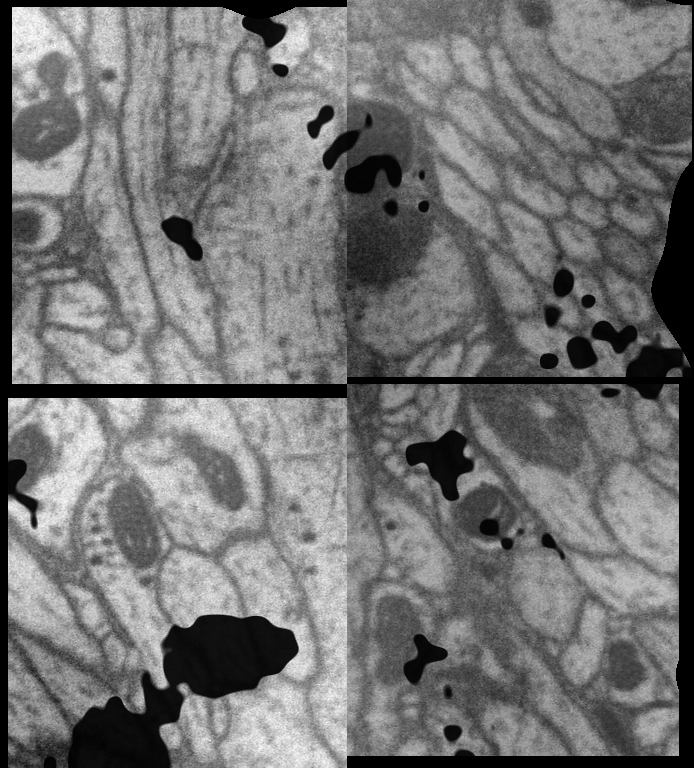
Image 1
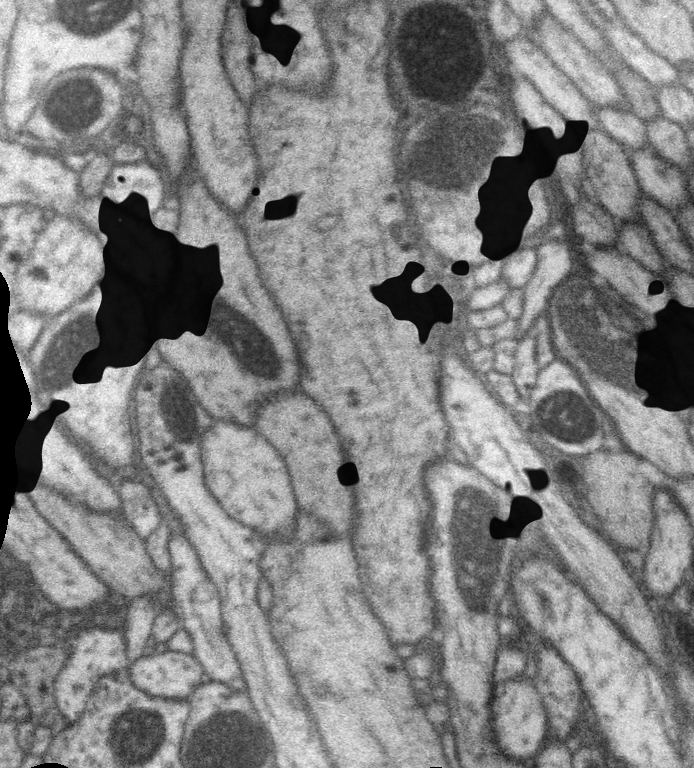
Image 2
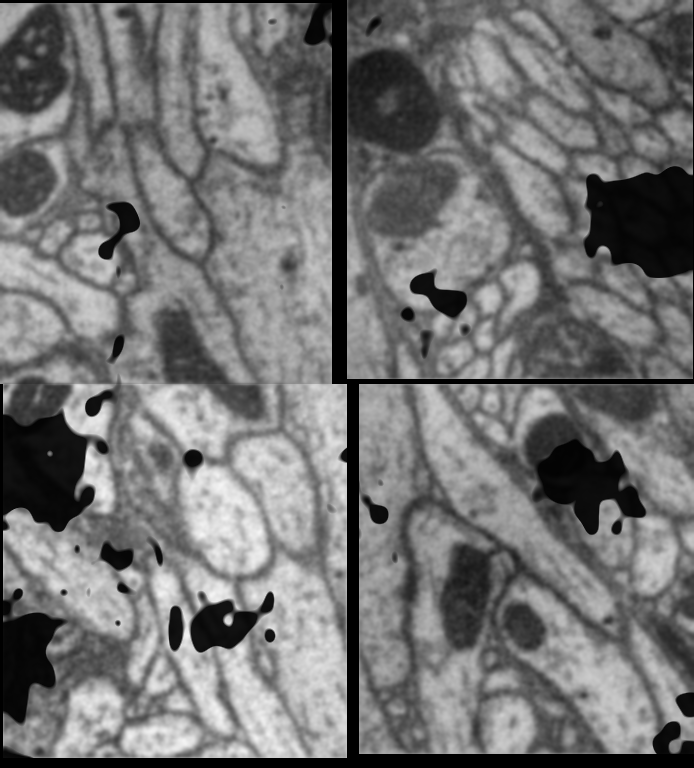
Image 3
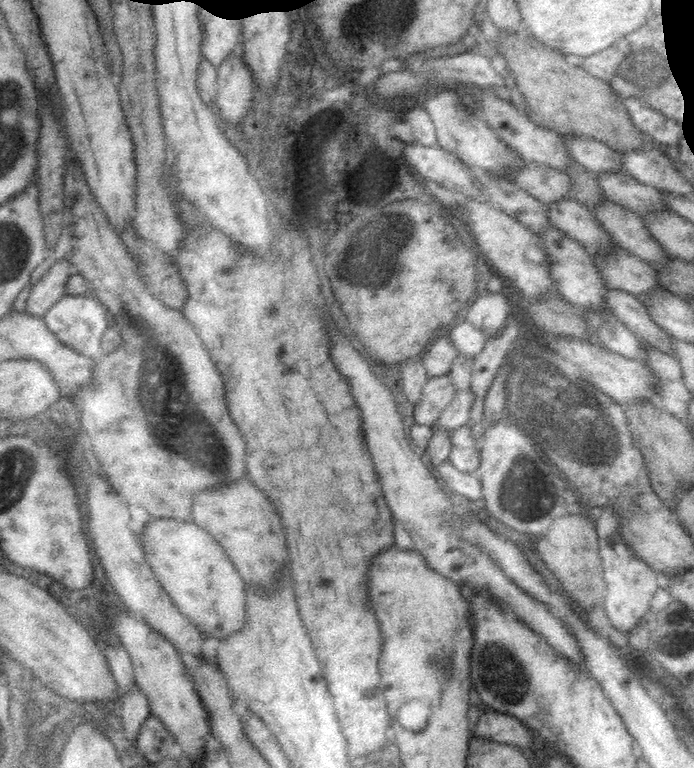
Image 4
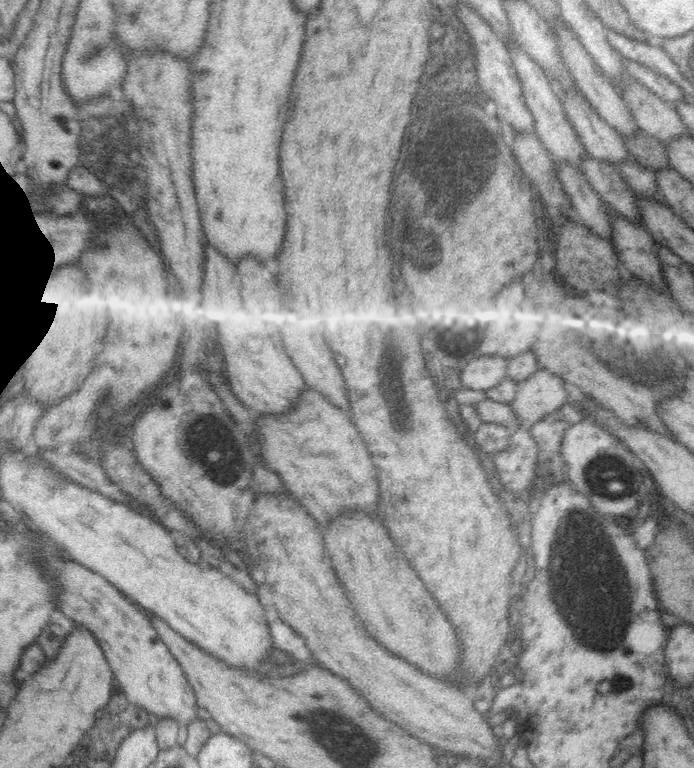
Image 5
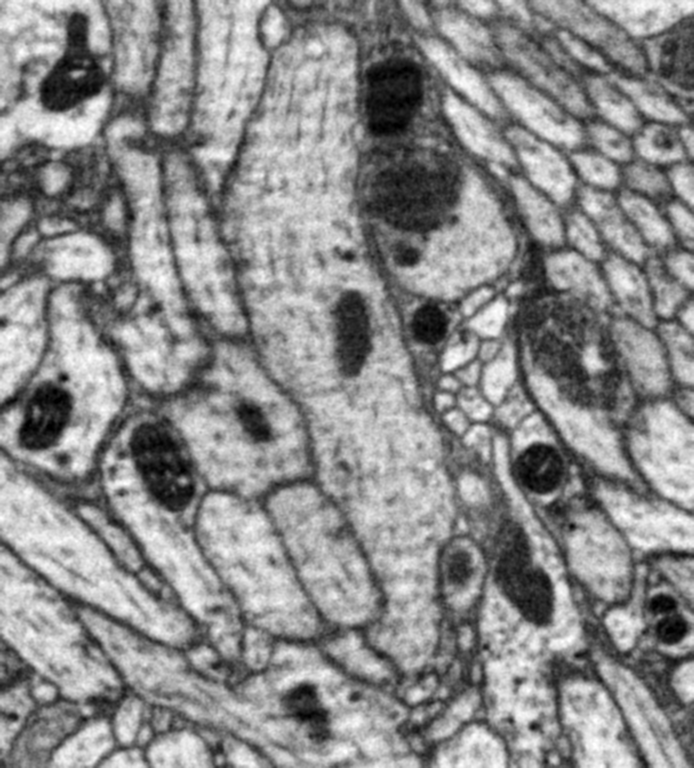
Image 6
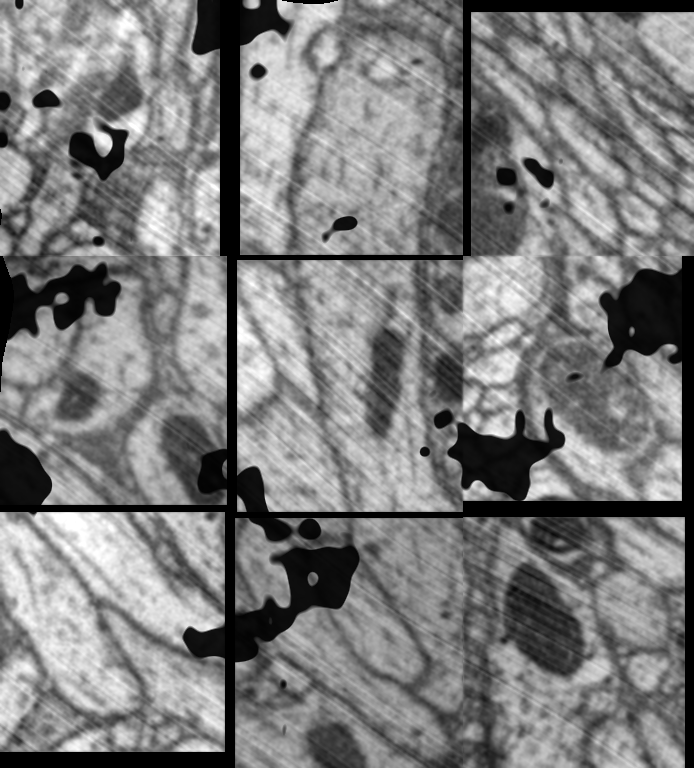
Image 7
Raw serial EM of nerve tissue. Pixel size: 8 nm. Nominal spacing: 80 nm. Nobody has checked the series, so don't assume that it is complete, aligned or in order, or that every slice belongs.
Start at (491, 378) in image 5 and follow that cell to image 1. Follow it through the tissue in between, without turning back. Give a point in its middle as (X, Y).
(397, 390)

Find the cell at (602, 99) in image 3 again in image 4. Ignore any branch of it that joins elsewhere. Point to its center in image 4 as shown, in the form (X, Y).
(597, 158)

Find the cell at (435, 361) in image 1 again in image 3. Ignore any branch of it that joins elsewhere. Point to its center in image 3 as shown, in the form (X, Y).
(491, 298)

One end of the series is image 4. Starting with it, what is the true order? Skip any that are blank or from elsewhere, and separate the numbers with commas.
4, 3, 2, 1, 6, 7, 5

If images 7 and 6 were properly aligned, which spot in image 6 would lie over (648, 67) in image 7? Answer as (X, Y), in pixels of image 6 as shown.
(590, 15)

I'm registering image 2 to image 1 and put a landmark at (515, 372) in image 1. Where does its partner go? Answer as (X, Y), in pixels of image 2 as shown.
(582, 288)

